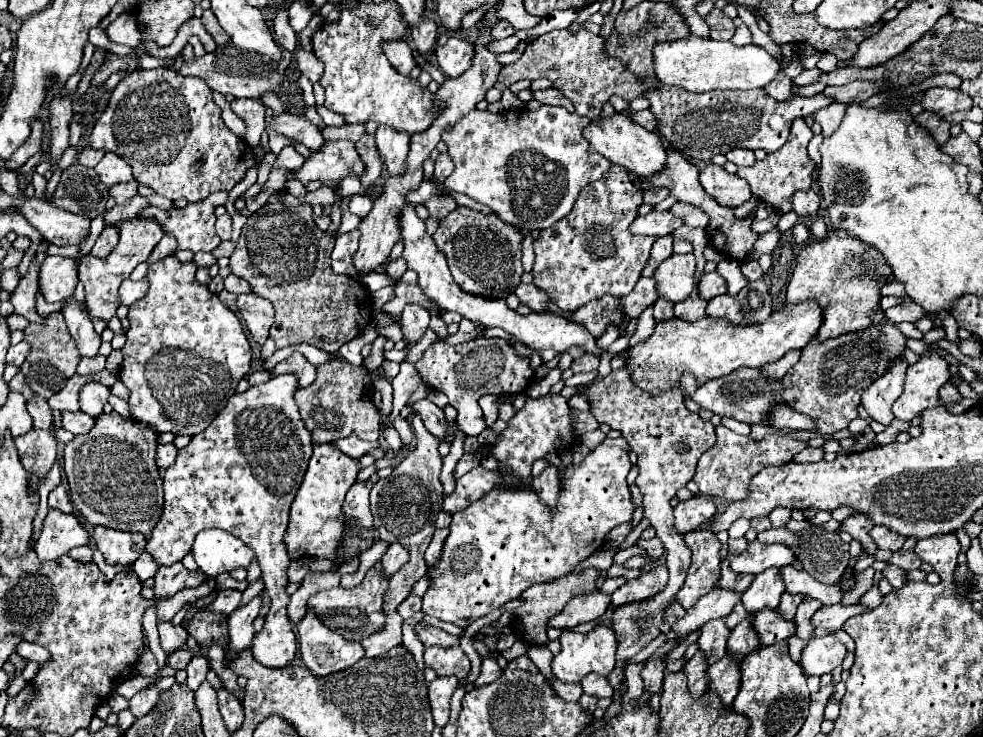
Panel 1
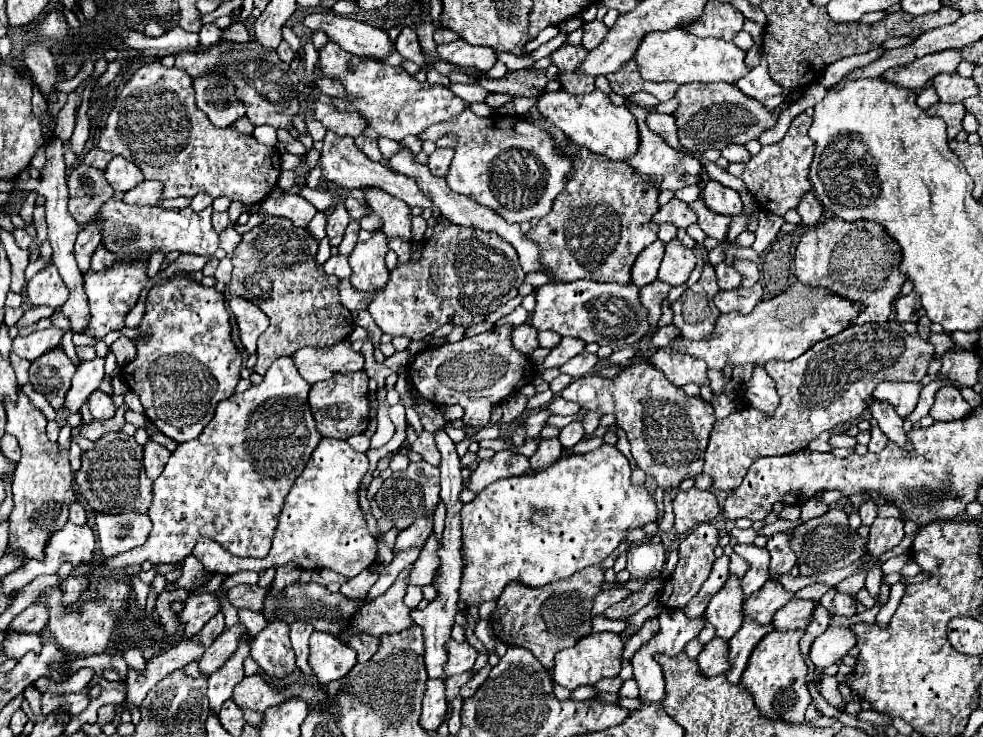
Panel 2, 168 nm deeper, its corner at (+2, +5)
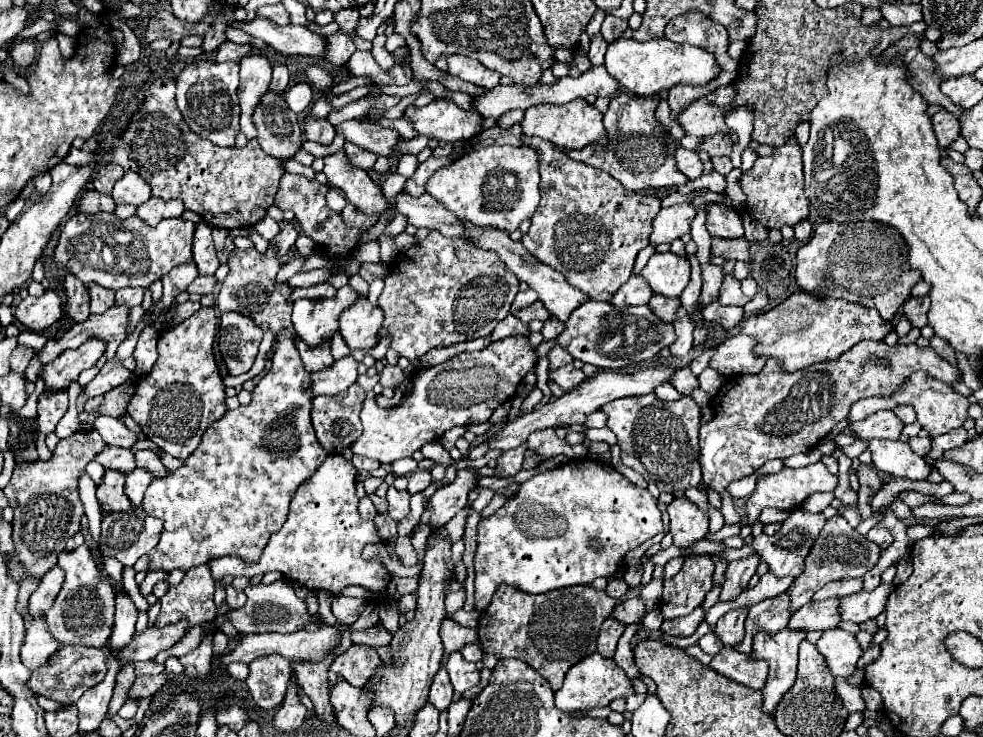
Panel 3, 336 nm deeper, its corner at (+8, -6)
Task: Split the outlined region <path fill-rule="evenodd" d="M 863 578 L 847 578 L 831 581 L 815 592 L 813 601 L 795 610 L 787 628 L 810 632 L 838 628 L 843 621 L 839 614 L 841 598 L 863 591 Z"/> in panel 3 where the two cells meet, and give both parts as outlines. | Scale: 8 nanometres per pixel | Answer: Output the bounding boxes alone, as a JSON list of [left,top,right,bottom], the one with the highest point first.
[[813,578,864,601],[787,598,843,632]]

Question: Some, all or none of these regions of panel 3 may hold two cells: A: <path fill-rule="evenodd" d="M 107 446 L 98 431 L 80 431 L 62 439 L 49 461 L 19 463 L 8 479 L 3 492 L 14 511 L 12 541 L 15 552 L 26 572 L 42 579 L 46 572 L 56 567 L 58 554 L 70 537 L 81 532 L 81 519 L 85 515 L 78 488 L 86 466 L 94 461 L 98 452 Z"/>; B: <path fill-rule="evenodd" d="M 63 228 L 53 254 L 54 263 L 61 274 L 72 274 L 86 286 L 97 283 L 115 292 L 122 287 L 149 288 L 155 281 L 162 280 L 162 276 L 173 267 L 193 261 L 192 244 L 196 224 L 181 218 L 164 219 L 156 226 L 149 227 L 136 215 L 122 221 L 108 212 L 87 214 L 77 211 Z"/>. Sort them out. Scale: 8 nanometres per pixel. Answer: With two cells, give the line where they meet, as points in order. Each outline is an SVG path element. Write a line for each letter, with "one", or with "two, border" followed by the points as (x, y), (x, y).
A: one
B: one

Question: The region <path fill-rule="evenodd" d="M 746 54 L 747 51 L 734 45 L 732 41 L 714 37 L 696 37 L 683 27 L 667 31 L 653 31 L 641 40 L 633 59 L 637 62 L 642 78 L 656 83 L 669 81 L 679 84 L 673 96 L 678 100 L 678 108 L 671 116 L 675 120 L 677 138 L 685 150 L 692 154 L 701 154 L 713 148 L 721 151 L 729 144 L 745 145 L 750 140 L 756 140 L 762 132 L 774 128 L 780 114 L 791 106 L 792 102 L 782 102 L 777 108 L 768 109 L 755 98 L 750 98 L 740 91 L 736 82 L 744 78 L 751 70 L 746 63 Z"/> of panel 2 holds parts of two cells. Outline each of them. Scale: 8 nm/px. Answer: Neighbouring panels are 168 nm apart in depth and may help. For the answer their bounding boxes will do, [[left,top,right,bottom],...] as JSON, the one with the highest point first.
[[633,27,751,85],[673,83,792,153]]

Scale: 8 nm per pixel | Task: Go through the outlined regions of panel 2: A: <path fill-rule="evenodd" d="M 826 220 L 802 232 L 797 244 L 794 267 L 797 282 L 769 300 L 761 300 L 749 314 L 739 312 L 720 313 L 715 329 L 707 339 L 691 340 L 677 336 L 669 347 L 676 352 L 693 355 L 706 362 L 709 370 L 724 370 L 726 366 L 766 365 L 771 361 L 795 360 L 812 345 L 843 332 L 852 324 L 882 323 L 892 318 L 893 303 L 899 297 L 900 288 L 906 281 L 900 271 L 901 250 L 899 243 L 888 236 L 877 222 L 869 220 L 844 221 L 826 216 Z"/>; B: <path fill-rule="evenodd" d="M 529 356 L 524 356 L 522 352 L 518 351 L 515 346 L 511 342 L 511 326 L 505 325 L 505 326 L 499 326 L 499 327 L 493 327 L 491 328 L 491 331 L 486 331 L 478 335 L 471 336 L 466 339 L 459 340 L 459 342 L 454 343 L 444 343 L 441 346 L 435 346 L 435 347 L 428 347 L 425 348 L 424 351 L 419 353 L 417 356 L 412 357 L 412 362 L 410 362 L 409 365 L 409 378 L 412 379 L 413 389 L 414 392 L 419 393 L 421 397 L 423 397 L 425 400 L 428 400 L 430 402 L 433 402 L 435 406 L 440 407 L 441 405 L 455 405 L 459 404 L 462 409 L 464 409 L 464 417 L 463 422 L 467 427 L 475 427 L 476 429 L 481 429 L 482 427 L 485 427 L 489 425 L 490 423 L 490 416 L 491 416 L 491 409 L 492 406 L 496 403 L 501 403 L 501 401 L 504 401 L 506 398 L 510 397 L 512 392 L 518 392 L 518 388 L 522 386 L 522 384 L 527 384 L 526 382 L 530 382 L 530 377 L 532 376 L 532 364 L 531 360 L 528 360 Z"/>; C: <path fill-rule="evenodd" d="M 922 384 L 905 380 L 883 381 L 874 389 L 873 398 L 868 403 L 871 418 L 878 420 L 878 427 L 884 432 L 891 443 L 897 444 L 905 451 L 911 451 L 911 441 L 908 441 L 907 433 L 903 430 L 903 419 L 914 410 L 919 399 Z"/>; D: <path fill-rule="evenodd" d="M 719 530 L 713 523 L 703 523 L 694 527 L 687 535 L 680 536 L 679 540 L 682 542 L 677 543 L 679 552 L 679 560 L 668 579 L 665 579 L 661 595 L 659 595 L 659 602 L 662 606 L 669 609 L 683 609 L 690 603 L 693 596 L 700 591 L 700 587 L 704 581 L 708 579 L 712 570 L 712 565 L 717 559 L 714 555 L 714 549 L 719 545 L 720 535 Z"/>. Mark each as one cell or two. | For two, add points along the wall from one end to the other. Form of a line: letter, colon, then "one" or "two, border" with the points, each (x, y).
A: two, border (797, 282), (824, 287), (857, 302), (860, 309), (850, 321), (852, 323)
B: one
C: two, border (873, 398), (887, 402), (902, 419)
D: one

